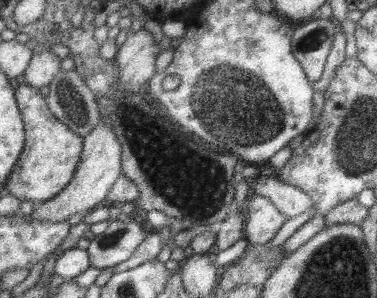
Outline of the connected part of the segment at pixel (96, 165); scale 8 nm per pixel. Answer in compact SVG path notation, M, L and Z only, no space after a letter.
M101 120L97 127L84 138L82 162L78 165L73 179L67 185L67 189L49 201L38 203L36 209L29 218L41 220L41 222L61 223L69 221L69 218L82 211L91 212L95 207L103 205L111 188L122 175L122 143L118 141L118 134L113 132L111 120Z

